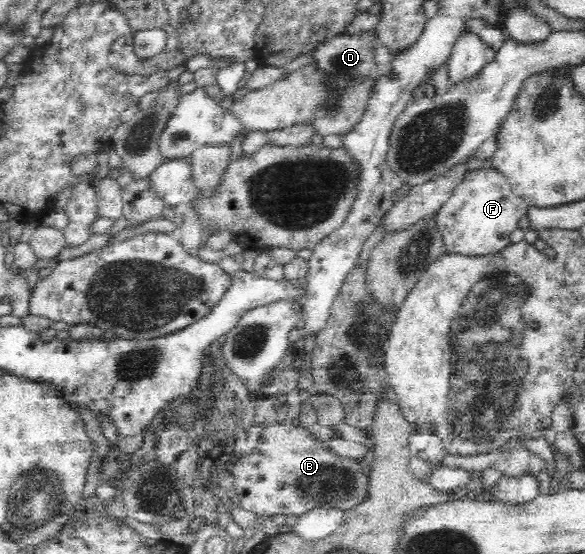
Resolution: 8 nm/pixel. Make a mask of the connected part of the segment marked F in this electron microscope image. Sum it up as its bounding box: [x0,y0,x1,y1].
[436,169,528,256]

